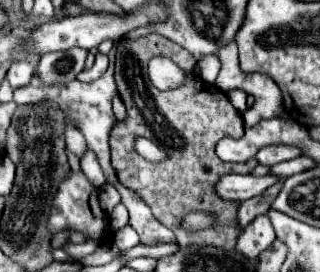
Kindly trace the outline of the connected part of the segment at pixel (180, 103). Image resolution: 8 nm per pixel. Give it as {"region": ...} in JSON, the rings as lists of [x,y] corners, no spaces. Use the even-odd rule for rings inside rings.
{"region":[[[148,35],[136,41],[124,41],[120,43],[116,51],[116,83],[120,97],[128,111],[128,121],[116,123],[112,129],[112,167],[118,173],[118,179],[122,185],[134,189],[152,209],[154,217],[164,223],[168,229],[174,231],[176,243],[180,247],[184,245],[216,245],[218,249],[230,251],[236,245],[236,237],[240,229],[236,227],[236,209],[238,203],[234,201],[222,201],[214,193],[214,183],[218,177],[226,173],[250,173],[258,161],[250,159],[248,163],[226,163],[218,159],[214,153],[216,143],[222,137],[234,137],[240,139],[244,135],[244,121],[242,115],[232,107],[226,93],[218,91],[214,87],[214,93],[198,93],[198,91],[210,91],[212,87],[206,85],[202,79],[186,79],[186,83],[178,89],[170,91],[158,91],[150,81],[144,77],[144,61],[150,61],[156,55],[170,57],[182,67],[184,71],[190,71],[196,65],[196,59],[176,45],[174,41],[168,41],[160,35]],[[134,137],[146,137],[154,143],[158,143],[166,153],[166,163],[146,163],[134,149],[132,139]],[[190,211],[212,211],[218,215],[218,225],[214,229],[186,235],[180,231],[180,221]]]}

